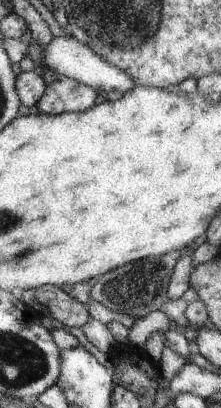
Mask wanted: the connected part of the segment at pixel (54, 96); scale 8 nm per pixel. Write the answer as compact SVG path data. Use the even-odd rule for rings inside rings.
M32 41L28 54L34 61L36 70L47 80L44 96L36 103L39 112L45 115L77 113L96 105L98 100L96 89L55 73L47 68L45 62L42 63L45 48Z

